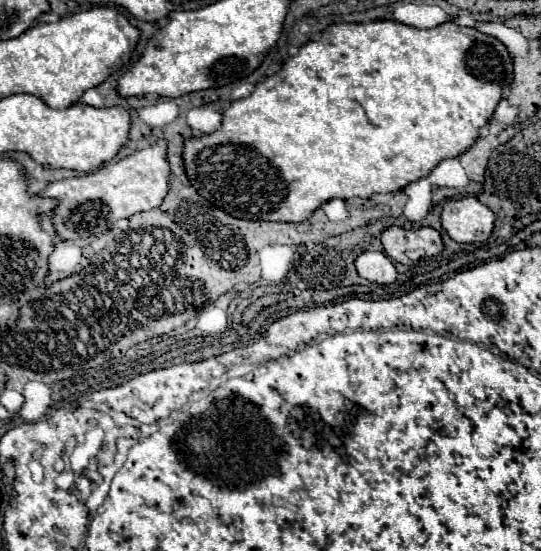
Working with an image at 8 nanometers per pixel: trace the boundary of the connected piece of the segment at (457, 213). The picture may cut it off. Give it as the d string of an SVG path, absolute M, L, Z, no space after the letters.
M466 196L448 200L442 208L442 228L454 242L482 242L492 234L494 214L480 200Z

